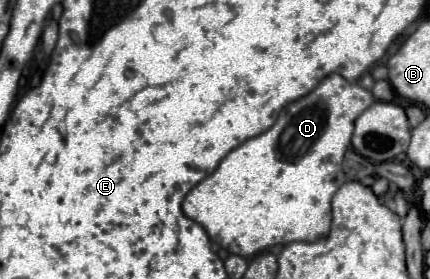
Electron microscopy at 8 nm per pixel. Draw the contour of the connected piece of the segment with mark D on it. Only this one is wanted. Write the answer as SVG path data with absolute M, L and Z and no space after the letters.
M339 74L327 76L327 78L325 78L315 90L311 90L307 96L303 96L303 98L291 102L289 106L285 106L285 110L279 114L277 122L275 122L267 132L263 132L263 134L259 134L257 138L251 138L251 140L243 142L239 148L231 150L231 152L221 160L219 168L217 168L211 176L207 176L203 182L199 182L199 184L185 196L185 200L183 200L183 214L185 214L187 218L195 220L197 224L201 224L201 226L205 228L207 236L209 236L213 242L217 242L221 248L225 248L225 250L231 252L231 254L243 256L243 258L249 258L247 254L257 254L257 252L261 252L261 250L265 250L265 248L271 248L271 246L277 246L277 244L279 244L279 246L285 246L285 244L291 244L291 242L315 242L315 240L327 236L329 230L331 230L331 198L333 198L333 194L337 192L337 188L345 184L345 174L343 174L341 164L343 164L343 156L345 156L345 152L347 152L347 148L349 148L349 144L351 144L351 138L355 127L355 118L357 118L365 108L369 108L373 102L375 102L375 100L373 100L373 94L371 94L369 90L361 88L359 84L347 82L347 80L345 80L343 76L339 76Z

